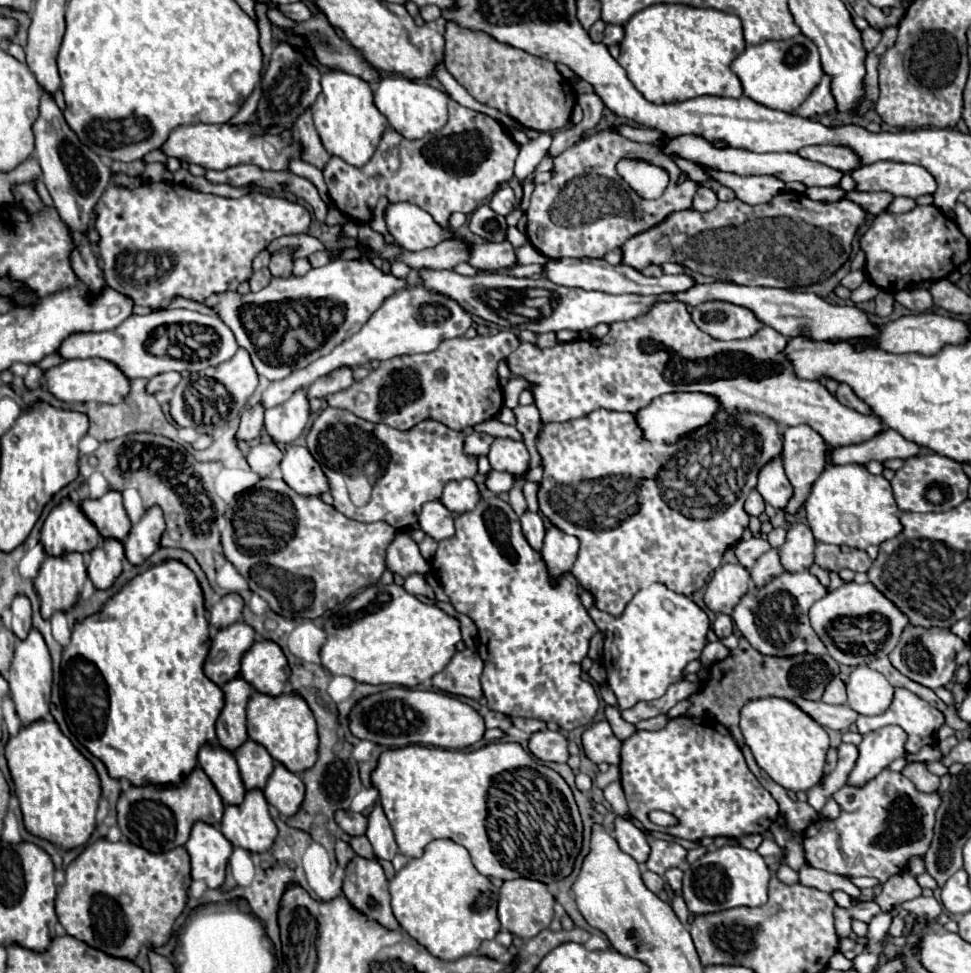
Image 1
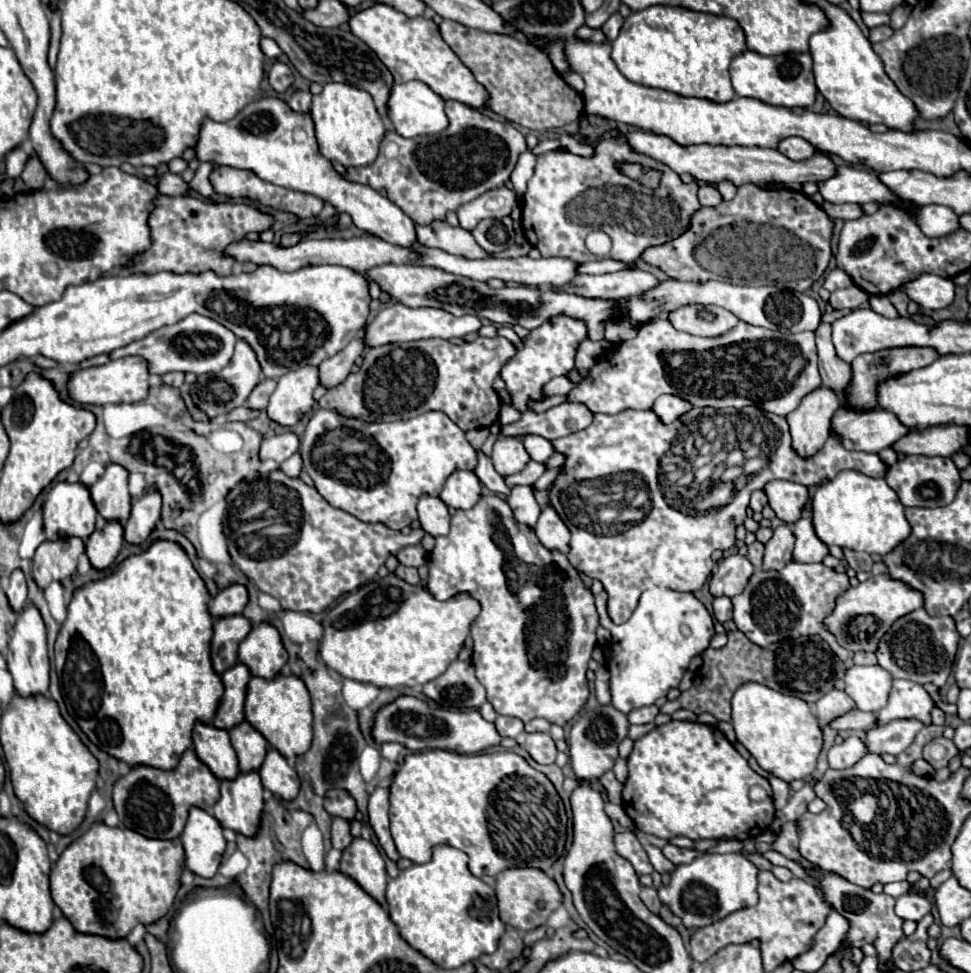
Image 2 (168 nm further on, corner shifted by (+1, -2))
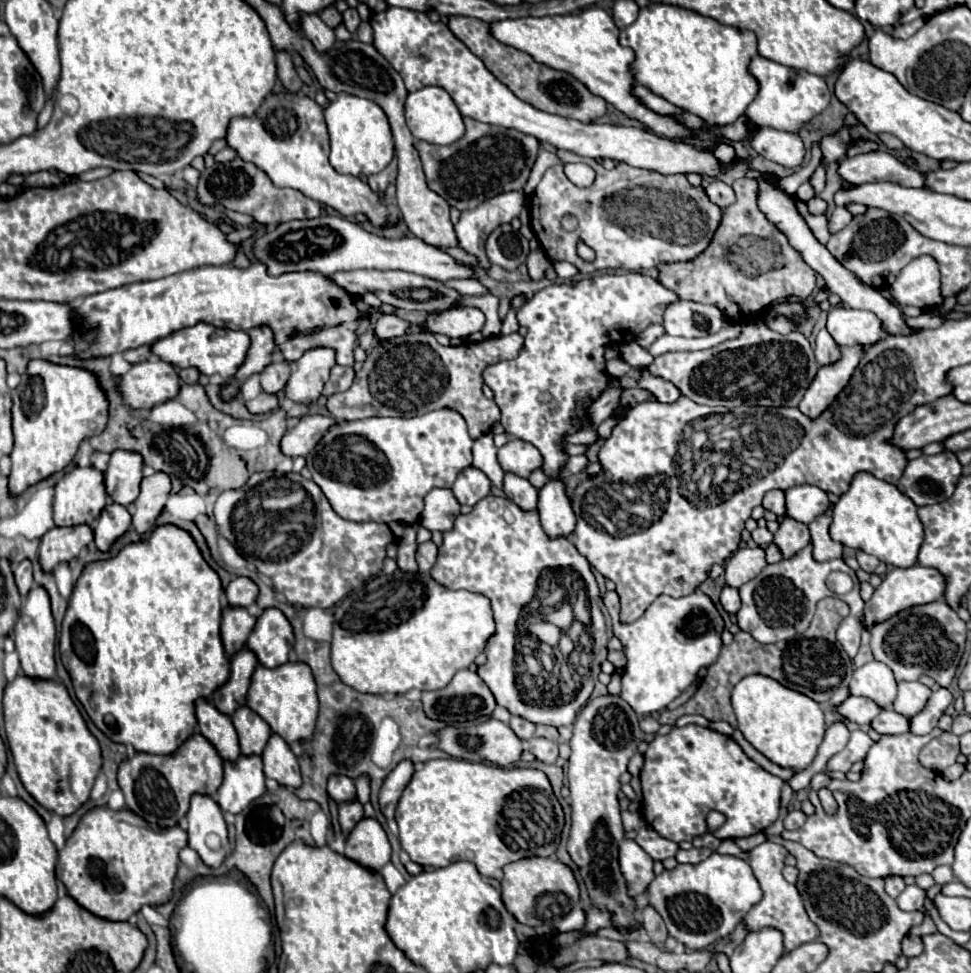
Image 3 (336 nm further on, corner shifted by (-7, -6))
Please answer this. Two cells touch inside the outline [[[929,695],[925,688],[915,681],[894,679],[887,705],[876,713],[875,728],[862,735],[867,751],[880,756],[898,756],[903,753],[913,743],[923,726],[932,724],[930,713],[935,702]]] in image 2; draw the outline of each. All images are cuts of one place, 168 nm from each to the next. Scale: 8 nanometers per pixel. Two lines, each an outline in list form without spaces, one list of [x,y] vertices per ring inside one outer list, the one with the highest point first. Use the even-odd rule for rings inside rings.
[[[894,679],[887,705],[876,713],[876,726],[883,726],[895,719],[915,719],[924,726],[931,725],[930,713],[935,702],[929,695],[915,681]]]
[[[895,719],[883,726],[875,726],[862,735],[865,748],[874,755],[898,756],[913,743],[923,726],[915,719]]]

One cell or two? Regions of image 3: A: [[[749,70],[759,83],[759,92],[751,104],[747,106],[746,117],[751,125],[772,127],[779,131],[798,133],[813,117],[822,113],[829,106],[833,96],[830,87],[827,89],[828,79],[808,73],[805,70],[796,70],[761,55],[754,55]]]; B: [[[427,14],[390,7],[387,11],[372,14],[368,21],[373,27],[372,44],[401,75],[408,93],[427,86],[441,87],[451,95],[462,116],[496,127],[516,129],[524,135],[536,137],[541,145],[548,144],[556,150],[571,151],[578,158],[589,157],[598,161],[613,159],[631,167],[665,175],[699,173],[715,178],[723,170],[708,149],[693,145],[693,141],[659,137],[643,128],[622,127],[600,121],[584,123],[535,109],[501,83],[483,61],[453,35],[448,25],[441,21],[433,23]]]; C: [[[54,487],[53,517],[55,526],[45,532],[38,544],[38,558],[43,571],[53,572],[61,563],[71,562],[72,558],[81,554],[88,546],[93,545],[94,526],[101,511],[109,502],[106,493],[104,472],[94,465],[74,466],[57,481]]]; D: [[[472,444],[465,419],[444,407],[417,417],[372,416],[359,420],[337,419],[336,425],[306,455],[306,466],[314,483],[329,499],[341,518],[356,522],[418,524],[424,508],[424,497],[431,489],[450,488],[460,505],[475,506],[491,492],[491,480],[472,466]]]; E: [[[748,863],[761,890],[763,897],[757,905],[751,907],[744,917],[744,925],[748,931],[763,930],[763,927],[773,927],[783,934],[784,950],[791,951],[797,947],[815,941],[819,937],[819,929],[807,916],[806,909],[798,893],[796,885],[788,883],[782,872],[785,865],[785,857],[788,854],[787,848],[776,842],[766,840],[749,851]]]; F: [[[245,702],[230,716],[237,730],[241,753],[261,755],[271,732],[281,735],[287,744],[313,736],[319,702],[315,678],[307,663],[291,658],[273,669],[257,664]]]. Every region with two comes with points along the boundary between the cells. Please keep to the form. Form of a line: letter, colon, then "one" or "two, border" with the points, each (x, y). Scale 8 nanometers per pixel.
A: one
B: one
C: two, border (55, 526), (70, 526), (82, 523), (91, 526)
D: two, border (471, 466), (467, 466), (455, 478), (450, 488)
E: one
F: two, border (246, 703), (268, 724), (272, 731)

